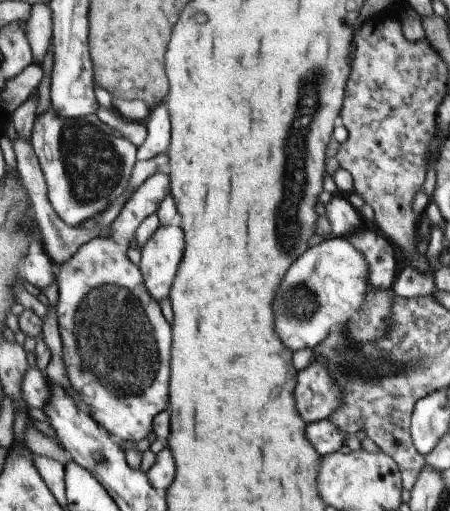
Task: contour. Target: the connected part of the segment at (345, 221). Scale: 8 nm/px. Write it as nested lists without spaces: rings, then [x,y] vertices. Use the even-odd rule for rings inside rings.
[[[341,196],[333,197],[325,205],[325,215],[327,215],[327,223],[329,224],[328,231],[333,231],[333,235],[338,235],[338,237],[344,237],[357,231],[362,225],[363,218]]]

